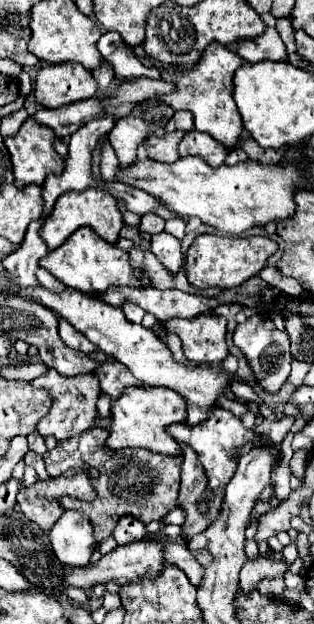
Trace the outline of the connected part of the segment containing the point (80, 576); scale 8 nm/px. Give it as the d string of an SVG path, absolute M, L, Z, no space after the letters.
M140 540L134 544L126 544L126 546L118 546L116 550L112 550L110 554L102 556L98 560L98 564L88 564L88 566L64 566L66 572L62 572L62 584L64 586L74 586L74 588L82 588L82 590L90 590L94 584L106 584L106 582L116 582L116 584L126 584L132 580L138 580L140 576L158 576L158 572L162 570L164 564L164 556L160 550L160 544L152 542L152 540Z

